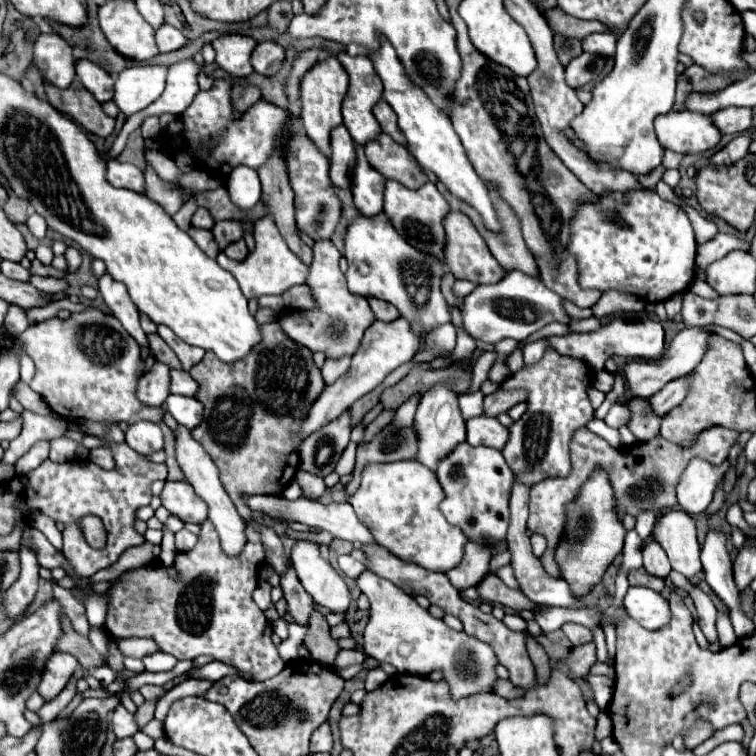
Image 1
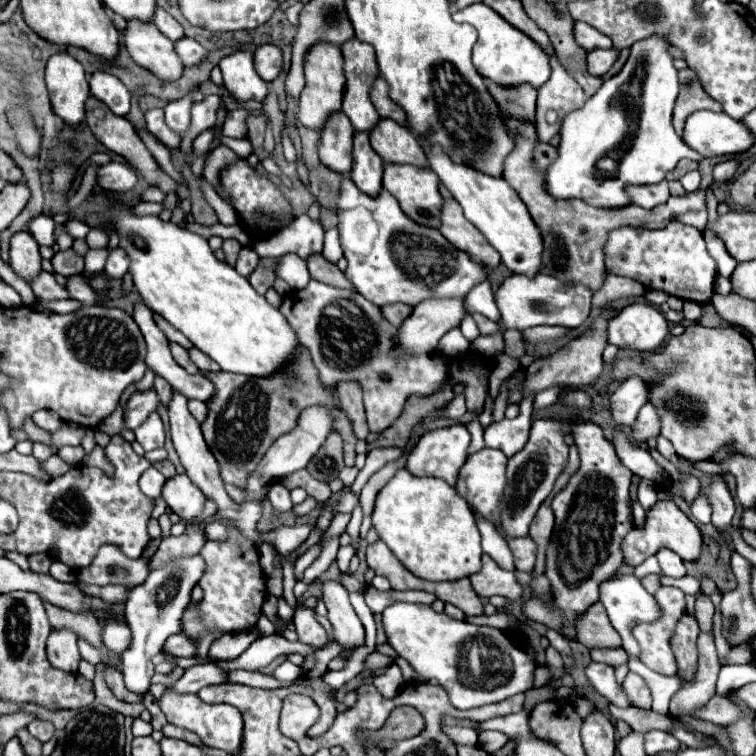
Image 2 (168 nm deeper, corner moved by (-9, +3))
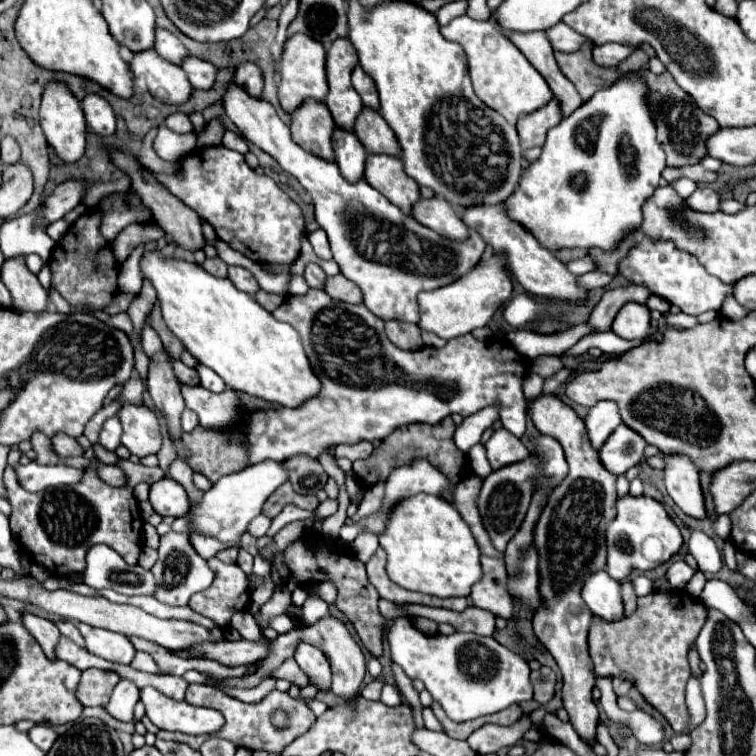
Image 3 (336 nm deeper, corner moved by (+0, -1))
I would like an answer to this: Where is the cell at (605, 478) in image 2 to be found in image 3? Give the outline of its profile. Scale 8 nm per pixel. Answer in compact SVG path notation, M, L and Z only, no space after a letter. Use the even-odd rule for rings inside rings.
M538 396L528 402L528 412L534 420L534 426L552 438L556 438L568 460L566 478L550 492L548 502L534 528L534 544L538 550L538 570L540 570L540 596L542 604L538 606L532 624L536 638L548 648L554 660L560 666L564 686L562 700L570 716L570 724L586 742L592 746L596 742L598 728L598 708L592 700L594 688L594 664L588 654L588 628L592 612L584 604L580 590L584 580L598 570L606 568L606 528L616 518L616 480L618 476L604 468L600 454L592 448L584 420L556 396Z

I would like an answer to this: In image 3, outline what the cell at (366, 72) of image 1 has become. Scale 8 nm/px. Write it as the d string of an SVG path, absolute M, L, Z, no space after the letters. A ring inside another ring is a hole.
M340 38L330 46L326 54L326 74L330 84L326 106L332 112L336 126L344 130L354 128L354 122L364 108L358 92L352 88L350 82L350 74L356 64L358 56L350 40Z

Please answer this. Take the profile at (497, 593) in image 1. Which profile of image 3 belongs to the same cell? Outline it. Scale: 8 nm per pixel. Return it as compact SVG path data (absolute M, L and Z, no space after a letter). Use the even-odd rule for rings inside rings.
M672 590L670 594L664 592L652 592L644 598L638 598L638 610L620 622L606 622L600 616L592 616L590 632L588 632L588 646L592 652L594 670L598 676L620 676L624 674L628 680L636 684L640 694L658 708L674 732L684 732L690 726L690 712L684 704L684 690L686 682L690 678L690 666L688 666L688 648L696 640L702 624L704 624L706 610L700 604L700 600L690 598L684 590Z

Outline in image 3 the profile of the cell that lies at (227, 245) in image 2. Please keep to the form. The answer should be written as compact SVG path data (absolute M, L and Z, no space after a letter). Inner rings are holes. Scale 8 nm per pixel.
M206 258L204 264L202 264L202 268L208 270L210 274L214 274L214 276L220 276L220 278L224 278L226 270L228 270L228 266L220 258Z

